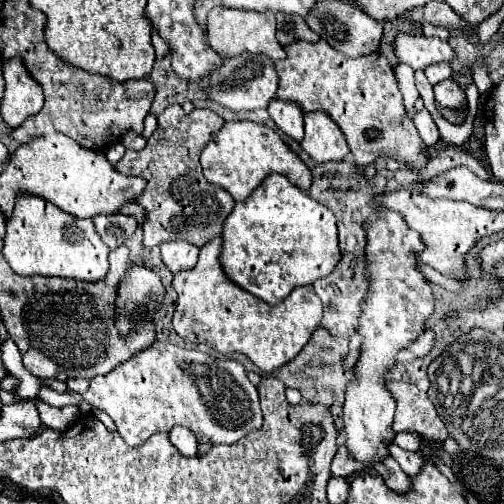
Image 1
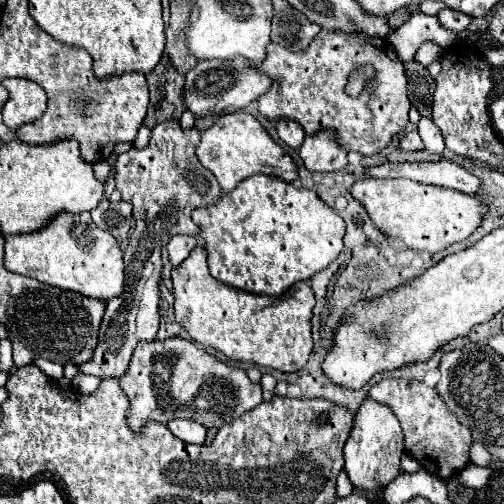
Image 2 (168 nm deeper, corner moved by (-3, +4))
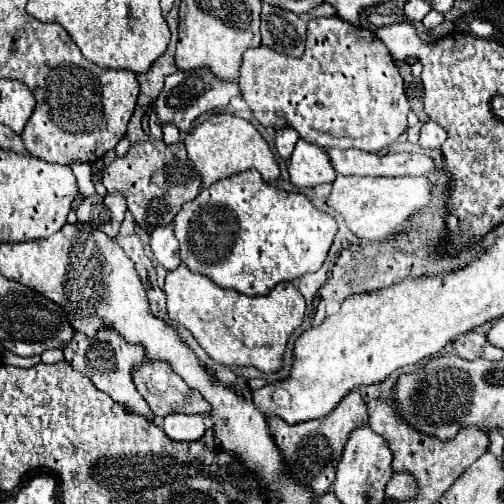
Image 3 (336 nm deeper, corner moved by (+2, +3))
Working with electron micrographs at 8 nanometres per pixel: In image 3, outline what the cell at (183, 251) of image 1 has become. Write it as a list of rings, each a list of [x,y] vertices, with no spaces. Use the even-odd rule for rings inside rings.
[[[167,225],[167,227],[157,227],[153,233],[151,233],[151,251],[155,255],[155,259],[167,269],[167,271],[173,271],[181,265],[181,259],[179,259],[179,243],[173,235],[173,229]]]

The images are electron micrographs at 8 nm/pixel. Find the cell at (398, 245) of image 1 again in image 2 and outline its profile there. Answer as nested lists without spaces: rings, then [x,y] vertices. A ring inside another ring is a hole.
[[[364,398],[362,406],[354,414],[352,432],[344,444],[344,470],[354,486],[364,490],[376,490],[386,486],[400,472],[400,456],[404,454],[404,436],[400,430],[400,422],[392,414],[390,406],[382,406],[380,402],[372,402],[372,398]]]

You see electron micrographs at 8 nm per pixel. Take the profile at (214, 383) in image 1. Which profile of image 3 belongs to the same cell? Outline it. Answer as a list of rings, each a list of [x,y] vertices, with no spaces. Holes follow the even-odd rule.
[[[145,361],[139,371],[133,373],[133,381],[137,391],[143,395],[143,399],[149,403],[151,411],[157,419],[163,419],[169,413],[187,413],[187,415],[207,415],[211,407],[207,407],[207,401],[201,397],[201,393],[187,387],[187,383],[171,371],[171,367],[163,361]]]

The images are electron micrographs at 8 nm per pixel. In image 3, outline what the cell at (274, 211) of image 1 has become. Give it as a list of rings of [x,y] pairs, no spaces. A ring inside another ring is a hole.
[[[257,171],[235,173],[205,187],[193,201],[187,201],[173,219],[173,231],[179,241],[181,263],[201,273],[223,289],[235,289],[243,295],[267,295],[277,283],[293,281],[307,273],[315,273],[333,243],[337,223],[331,215],[319,211],[303,193],[287,193],[261,179]]]

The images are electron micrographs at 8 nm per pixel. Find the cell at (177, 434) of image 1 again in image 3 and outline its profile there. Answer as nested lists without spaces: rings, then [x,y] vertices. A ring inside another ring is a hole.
[[[167,415],[163,419],[163,431],[173,439],[173,441],[185,441],[193,443],[199,441],[205,433],[205,423],[201,415]]]

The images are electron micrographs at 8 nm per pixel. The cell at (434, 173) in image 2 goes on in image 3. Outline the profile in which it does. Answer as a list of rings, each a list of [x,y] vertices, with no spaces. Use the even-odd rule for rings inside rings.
[[[327,149],[333,169],[339,175],[371,175],[371,177],[399,177],[399,175],[429,175],[433,169],[431,157],[425,153],[365,153],[359,149]]]

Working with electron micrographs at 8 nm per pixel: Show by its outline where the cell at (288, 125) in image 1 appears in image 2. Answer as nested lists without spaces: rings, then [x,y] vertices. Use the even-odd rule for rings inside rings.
[[[280,118],[280,122],[276,122],[276,130],[280,140],[292,148],[300,148],[306,136],[302,126],[298,122],[292,122],[290,118]]]

